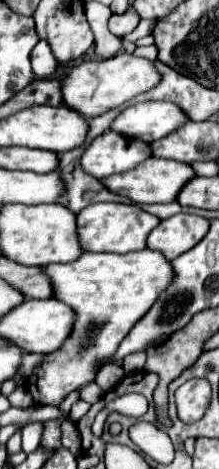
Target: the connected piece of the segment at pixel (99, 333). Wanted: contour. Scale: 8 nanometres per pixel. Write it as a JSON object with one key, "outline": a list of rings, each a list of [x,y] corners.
{"outline":[[[152,249],[126,255],[118,253],[84,253],[72,263],[44,267],[52,279],[54,297],[70,305],[78,319],[66,343],[46,357],[46,361],[26,379],[26,387],[36,405],[60,405],[70,391],[80,389],[94,379],[94,363],[116,353],[118,343],[150,311],[158,295],[174,281],[170,261]]]}

